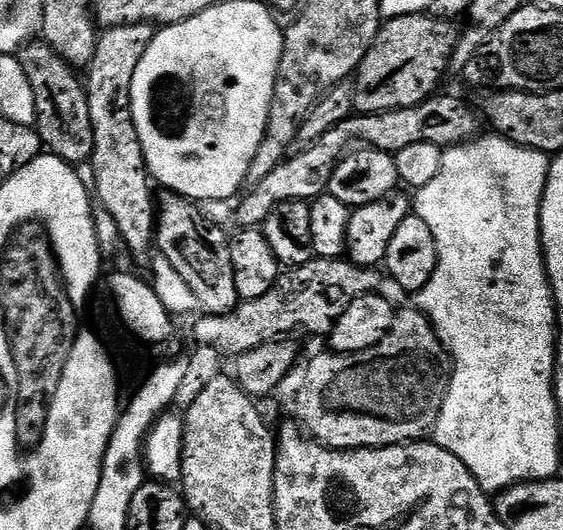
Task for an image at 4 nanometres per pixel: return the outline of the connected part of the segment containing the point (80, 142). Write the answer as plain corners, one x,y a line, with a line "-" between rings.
42,40
23,45
16,53
21,68
33,90
35,129
42,147
52,156
70,164
86,163
93,150
93,124
84,83
76,71

